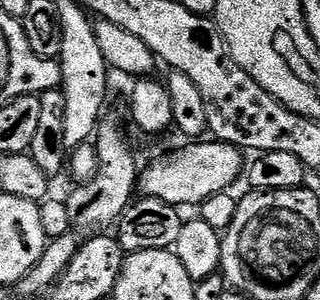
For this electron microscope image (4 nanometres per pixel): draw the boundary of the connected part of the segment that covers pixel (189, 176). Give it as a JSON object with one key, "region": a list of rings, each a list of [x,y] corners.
{"region":[[[197,140],[192,144],[185,144],[182,150],[174,152],[170,158],[161,158],[158,162],[153,162],[149,167],[144,167],[143,173],[139,178],[139,190],[144,197],[158,198],[167,204],[176,206],[178,208],[186,208],[185,206],[193,206],[193,208],[200,207],[202,202],[207,201],[211,196],[216,194],[224,194],[237,182],[237,177],[242,177],[243,171],[247,166],[247,158],[242,151],[237,147],[227,144],[226,142],[219,142],[216,140]]]}

